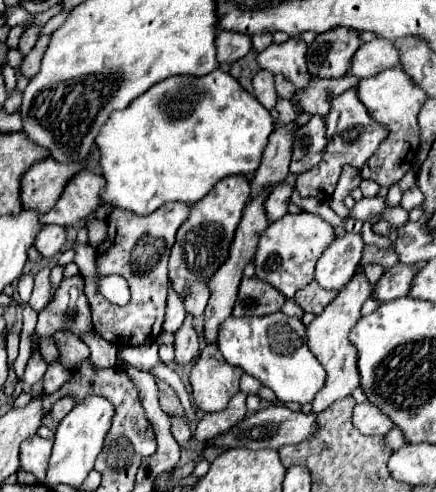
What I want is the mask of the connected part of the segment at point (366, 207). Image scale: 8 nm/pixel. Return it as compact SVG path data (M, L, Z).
M381 196L361 198L351 210L351 218L359 218L361 222L365 222L365 220L371 220L371 216L379 216L383 210L387 210L385 198L381 198Z

